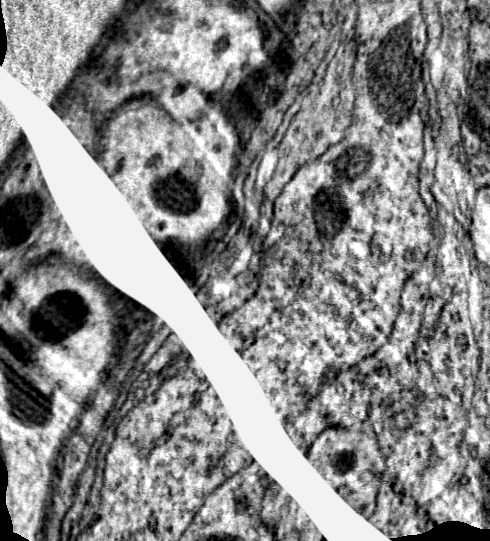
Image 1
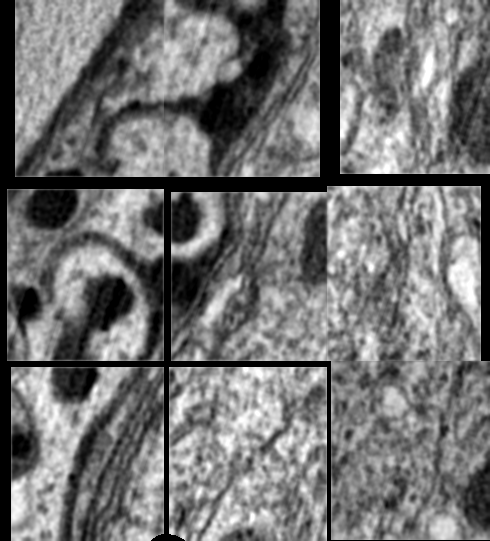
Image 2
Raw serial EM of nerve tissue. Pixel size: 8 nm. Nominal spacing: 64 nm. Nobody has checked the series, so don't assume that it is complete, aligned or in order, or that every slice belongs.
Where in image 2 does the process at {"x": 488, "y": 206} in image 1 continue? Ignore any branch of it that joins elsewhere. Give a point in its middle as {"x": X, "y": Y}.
{"x": 464, "y": 273}

